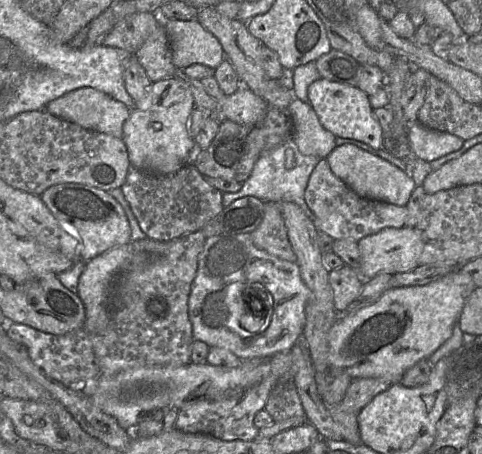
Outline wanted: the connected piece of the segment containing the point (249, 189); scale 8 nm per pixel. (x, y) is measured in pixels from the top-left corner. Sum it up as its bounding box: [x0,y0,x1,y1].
[222,139,323,221]

